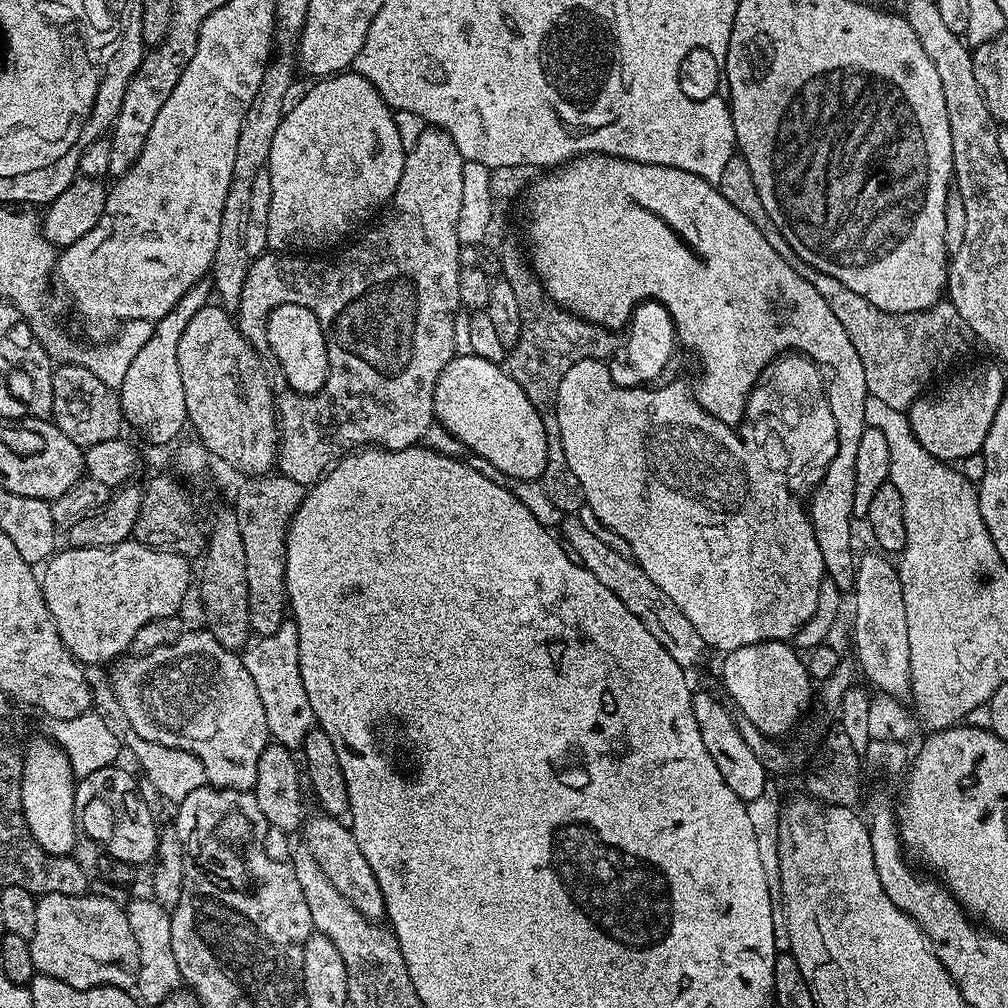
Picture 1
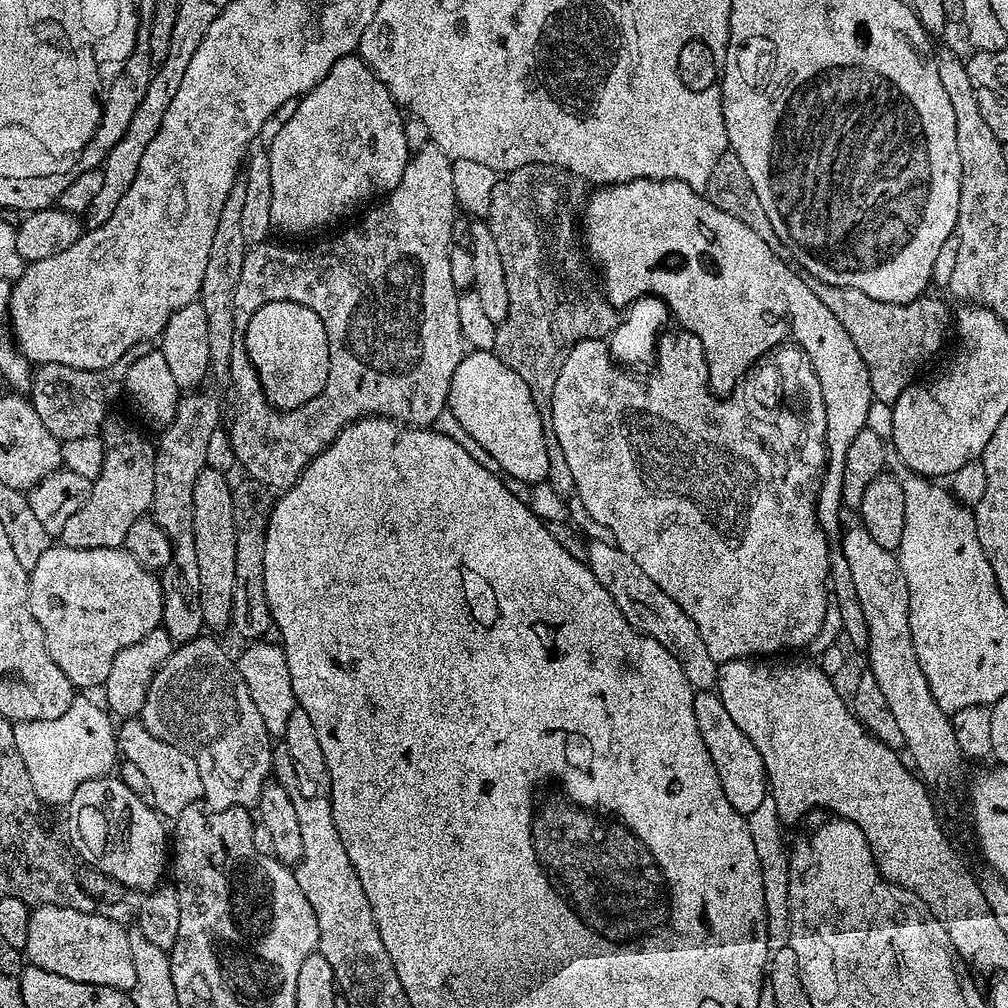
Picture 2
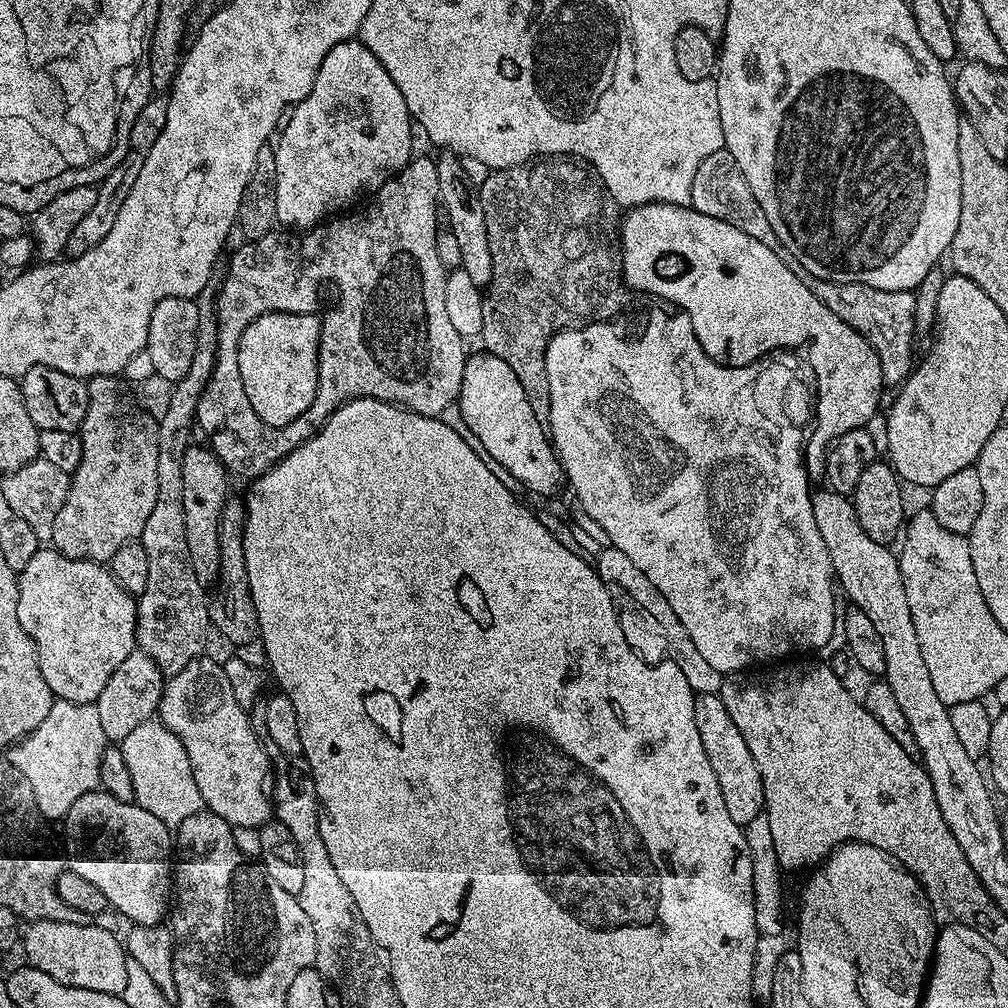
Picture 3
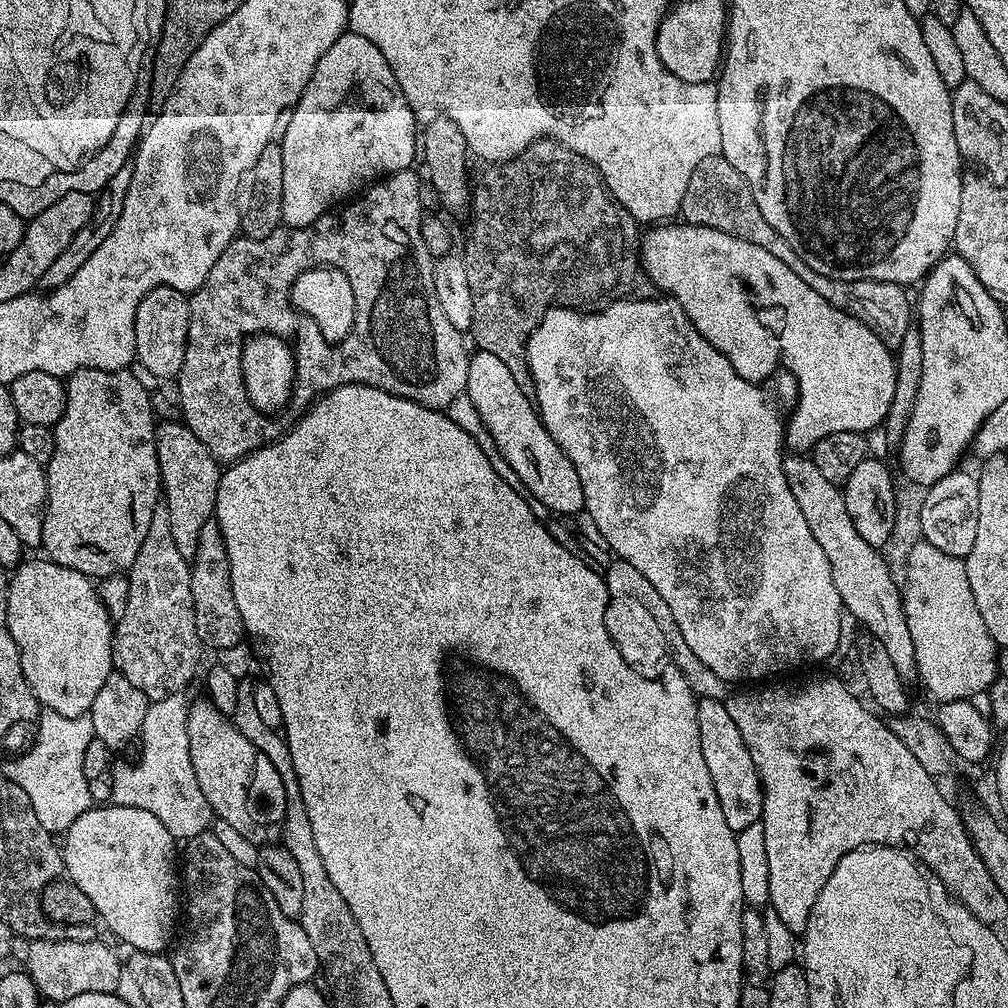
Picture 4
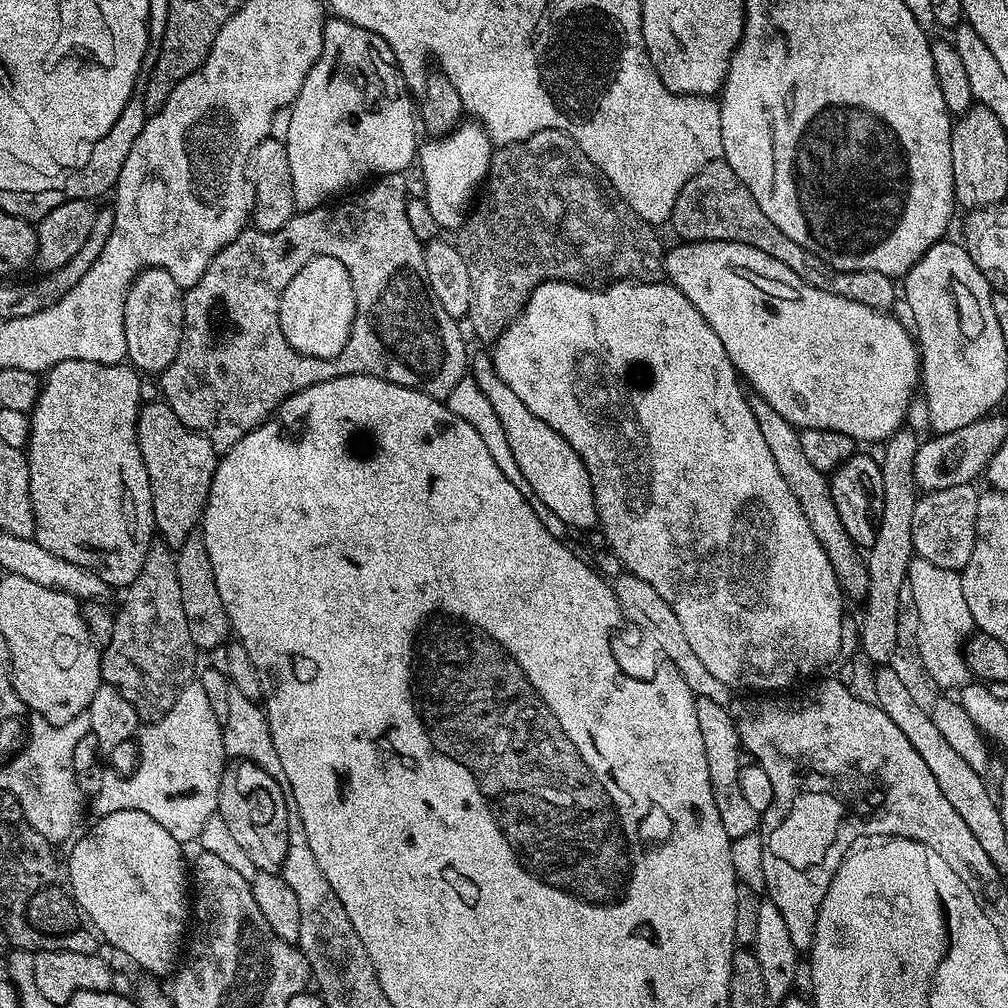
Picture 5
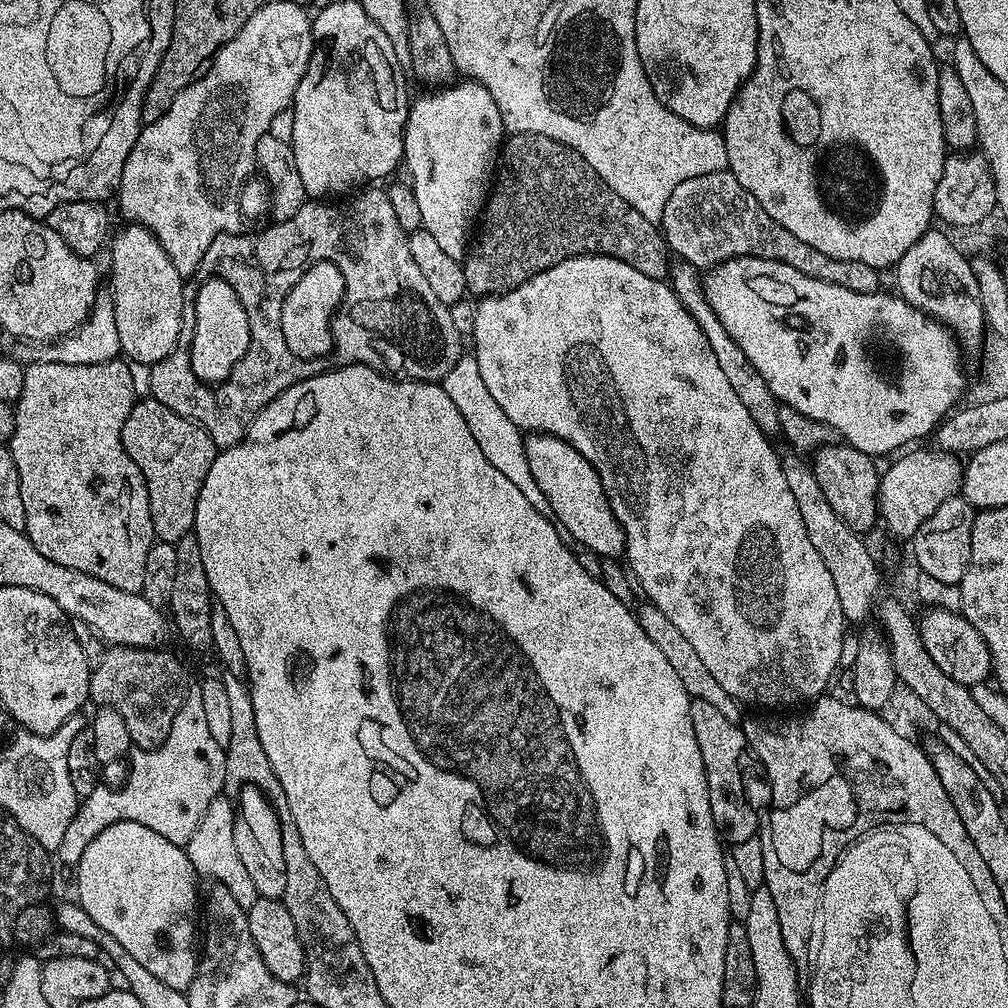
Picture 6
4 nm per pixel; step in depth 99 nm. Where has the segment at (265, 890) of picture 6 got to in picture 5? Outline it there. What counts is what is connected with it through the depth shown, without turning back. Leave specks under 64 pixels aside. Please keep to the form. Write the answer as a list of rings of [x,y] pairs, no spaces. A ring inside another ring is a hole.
[[[238,760],[225,767],[220,779],[216,811],[222,822],[226,822],[238,846],[246,850],[250,862],[254,862],[256,869],[261,872],[279,873],[284,867],[288,849],[289,803],[281,781],[266,774],[262,766],[249,760]]]

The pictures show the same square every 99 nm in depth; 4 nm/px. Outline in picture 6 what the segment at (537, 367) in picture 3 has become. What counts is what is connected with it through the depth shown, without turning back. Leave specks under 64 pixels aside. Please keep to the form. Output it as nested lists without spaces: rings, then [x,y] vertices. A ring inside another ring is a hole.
[[[518,132],[509,135],[501,147],[498,167],[474,239],[462,261],[468,292],[476,298],[509,292],[558,262],[589,254],[618,258],[646,274],[646,278],[664,280],[670,272],[670,253],[659,227],[642,218],[630,202],[622,202],[573,148],[554,138],[546,138],[546,134]]]

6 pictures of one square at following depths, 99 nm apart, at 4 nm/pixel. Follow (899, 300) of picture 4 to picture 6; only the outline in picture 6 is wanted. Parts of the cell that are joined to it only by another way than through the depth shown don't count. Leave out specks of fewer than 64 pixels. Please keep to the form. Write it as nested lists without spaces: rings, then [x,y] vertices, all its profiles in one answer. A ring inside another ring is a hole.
[[[730,170],[686,178],[686,182],[681,182],[666,201],[666,210],[662,210],[658,227],[669,253],[676,255],[677,252],[683,263],[697,270],[715,268],[717,264],[734,258],[753,256],[794,266],[794,270],[798,270],[798,274],[806,274],[806,278],[818,278],[818,282],[858,290],[858,294],[870,294],[882,288],[881,273],[874,266],[866,266],[866,262],[830,258],[830,254],[814,250],[814,246],[790,234],[786,226],[774,222],[774,218],[762,210],[758,198],[754,198],[754,194],[750,194],[750,190],[746,190],[746,186],[742,186]]]

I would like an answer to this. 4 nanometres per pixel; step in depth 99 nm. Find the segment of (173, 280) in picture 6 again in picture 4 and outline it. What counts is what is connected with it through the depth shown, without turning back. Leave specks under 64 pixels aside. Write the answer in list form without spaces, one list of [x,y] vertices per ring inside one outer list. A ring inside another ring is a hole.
[[[163,284],[150,290],[140,300],[134,320],[134,342],[136,360],[148,372],[157,372],[160,376],[175,378],[184,365],[186,342],[188,341],[188,323],[190,322],[189,297]]]

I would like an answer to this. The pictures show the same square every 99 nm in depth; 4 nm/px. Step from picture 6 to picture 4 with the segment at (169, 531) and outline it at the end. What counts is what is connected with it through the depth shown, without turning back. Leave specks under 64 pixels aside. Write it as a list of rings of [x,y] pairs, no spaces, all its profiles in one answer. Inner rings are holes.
[[[176,420],[169,424],[161,423],[157,427],[156,453],[160,467],[162,507],[168,512],[170,534],[174,534],[174,542],[183,556],[191,558],[198,550],[198,534],[202,534],[202,526],[213,519],[216,511],[222,468],[187,424]]]

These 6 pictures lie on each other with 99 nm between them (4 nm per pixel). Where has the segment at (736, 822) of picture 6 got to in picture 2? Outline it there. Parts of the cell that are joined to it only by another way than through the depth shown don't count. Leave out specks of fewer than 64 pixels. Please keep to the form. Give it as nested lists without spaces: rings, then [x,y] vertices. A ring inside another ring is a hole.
[[[700,690],[695,693],[694,722],[698,722],[698,734],[702,734],[706,750],[710,750],[710,758],[718,770],[718,778],[730,806],[734,806],[734,810],[747,818],[770,792],[762,754],[758,754],[758,750],[754,750],[754,742],[750,742],[750,738],[746,738],[746,734],[738,730],[734,718],[730,718],[726,706],[722,706],[715,691]]]

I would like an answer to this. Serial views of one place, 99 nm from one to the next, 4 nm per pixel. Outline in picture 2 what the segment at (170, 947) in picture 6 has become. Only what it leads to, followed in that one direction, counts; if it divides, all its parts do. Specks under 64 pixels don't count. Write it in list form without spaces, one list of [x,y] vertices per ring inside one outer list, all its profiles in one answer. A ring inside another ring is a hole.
[[[112,774],[82,782],[82,786],[74,790],[74,798],[70,798],[66,812],[68,828],[72,831],[71,843],[74,848],[76,843],[75,851],[80,851],[91,867],[122,882],[122,886],[133,893],[147,893],[161,883],[164,848],[166,852],[170,844],[169,837],[164,837],[165,821],[151,803],[130,790],[128,784]]]

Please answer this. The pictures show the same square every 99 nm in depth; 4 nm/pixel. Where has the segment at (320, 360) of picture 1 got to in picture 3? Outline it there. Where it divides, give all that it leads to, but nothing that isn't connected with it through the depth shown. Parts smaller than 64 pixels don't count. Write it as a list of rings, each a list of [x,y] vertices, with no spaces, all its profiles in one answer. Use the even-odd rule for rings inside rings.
[[[268,312],[243,331],[239,373],[254,412],[267,425],[289,425],[313,404],[320,383],[319,354],[323,323],[315,313]]]

